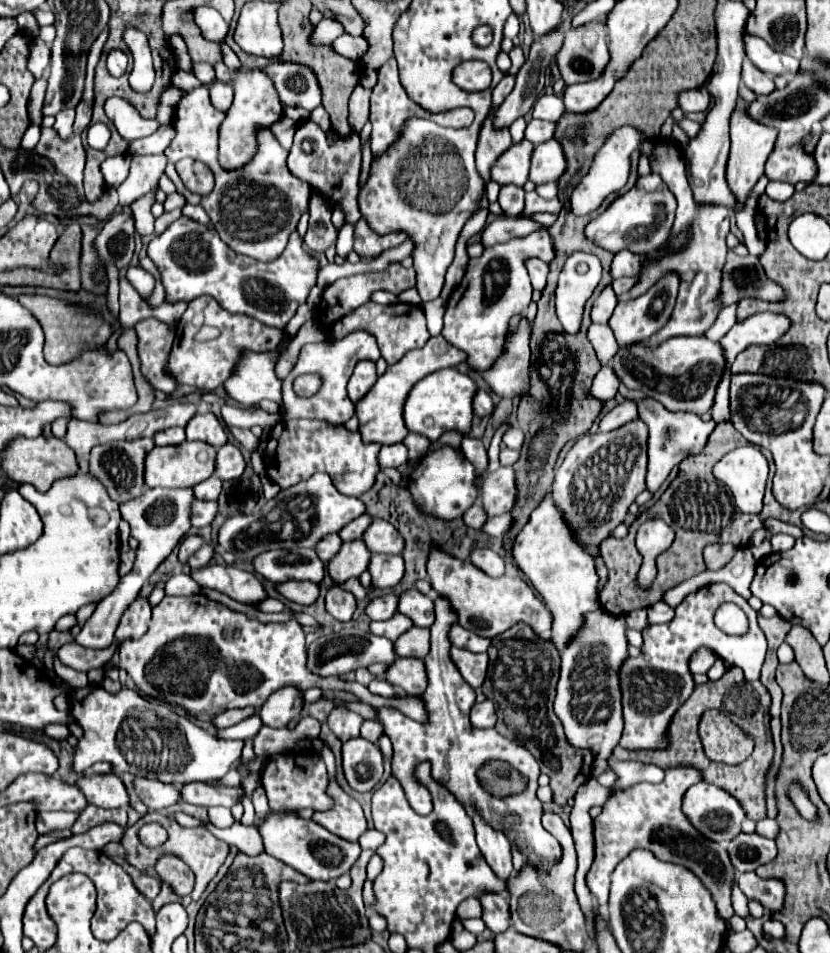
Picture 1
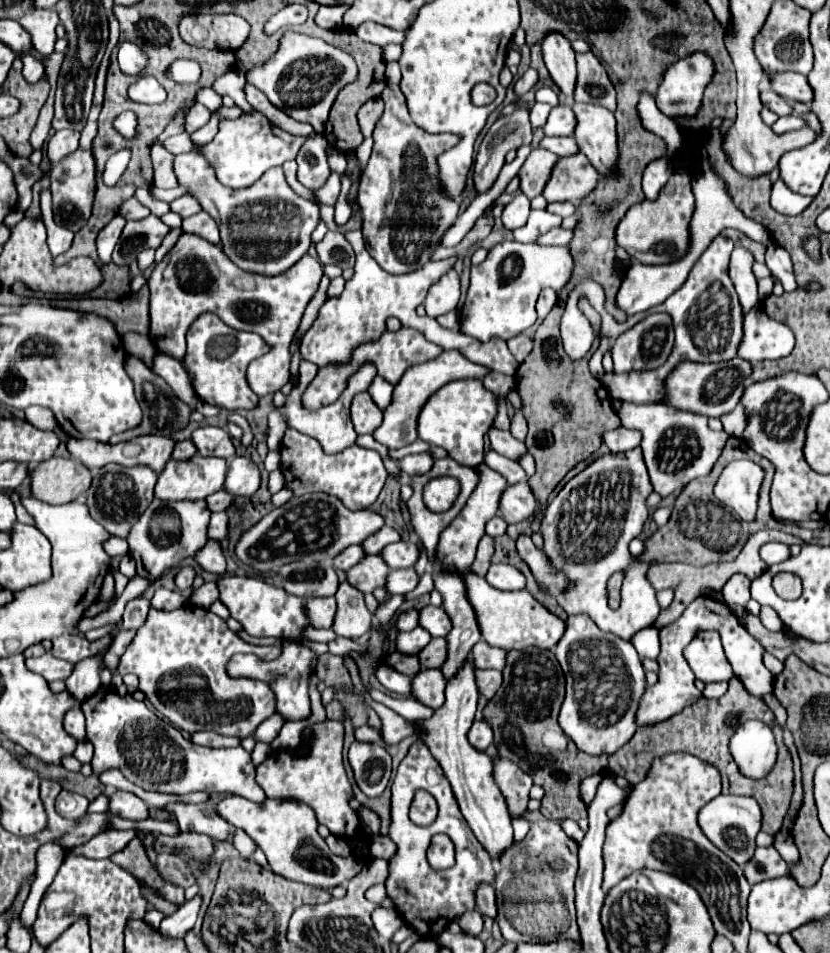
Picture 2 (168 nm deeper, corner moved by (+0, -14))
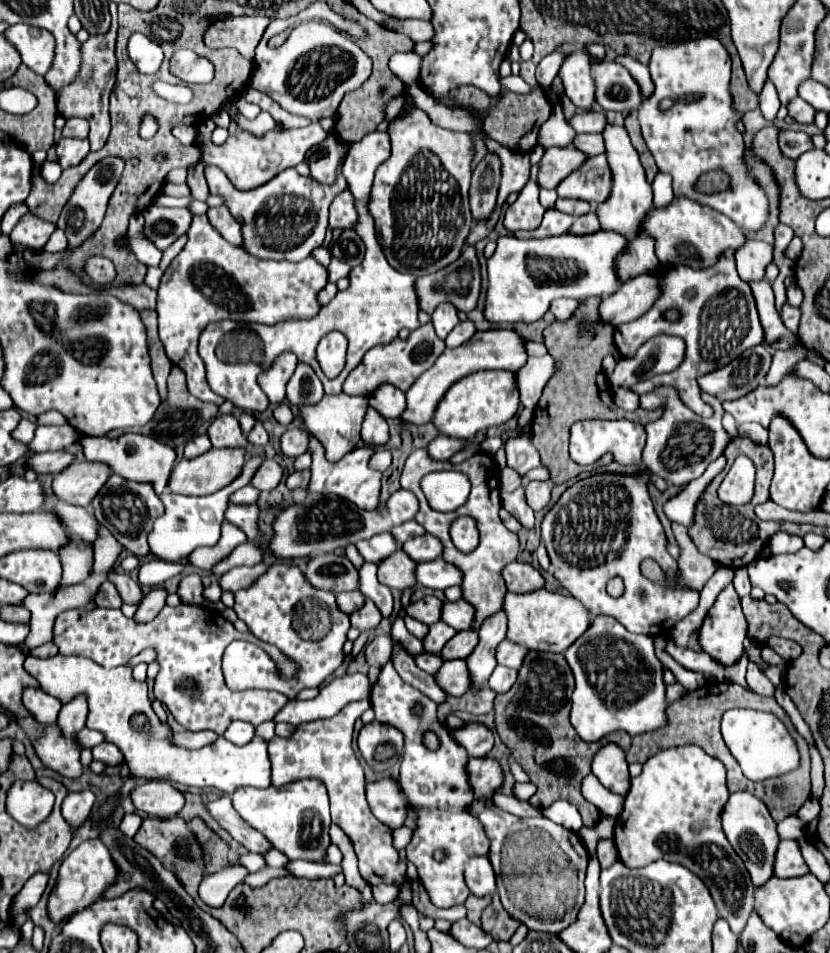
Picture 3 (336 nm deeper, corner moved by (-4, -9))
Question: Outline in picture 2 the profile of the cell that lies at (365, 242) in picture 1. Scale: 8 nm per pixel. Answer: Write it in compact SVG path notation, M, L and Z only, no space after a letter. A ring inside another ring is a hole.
M398 85L382 91L384 113L374 129L372 157L360 179L358 205L362 211L362 235L376 263L394 275L420 269L436 249L444 231L458 215L458 203L442 195L436 155L452 149L460 135L430 135L414 125Z

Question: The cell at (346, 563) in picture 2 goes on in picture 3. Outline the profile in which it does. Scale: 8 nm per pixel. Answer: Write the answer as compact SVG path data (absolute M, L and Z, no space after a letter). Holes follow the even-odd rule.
M386 532L386 534L378 534L378 536L374 536L374 538L366 540L366 542L358 542L356 548L358 548L358 552L362 554L364 560L368 560L368 562L382 562L390 554L398 552L400 544L392 538L390 532Z

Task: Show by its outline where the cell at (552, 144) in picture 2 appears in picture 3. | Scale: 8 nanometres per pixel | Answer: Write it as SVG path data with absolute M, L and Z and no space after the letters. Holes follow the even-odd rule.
M578 134L574 140L574 146L586 154L604 154L606 146L604 146L604 138L602 134Z

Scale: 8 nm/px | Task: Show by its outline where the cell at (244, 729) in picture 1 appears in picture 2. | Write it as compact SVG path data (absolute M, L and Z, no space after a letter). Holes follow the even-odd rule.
M278 713L272 715L270 719L266 719L266 721L262 721L262 723L258 725L258 729L254 731L254 741L272 743L274 737L278 735L278 731L280 731L282 725L284 725L284 719L282 719Z

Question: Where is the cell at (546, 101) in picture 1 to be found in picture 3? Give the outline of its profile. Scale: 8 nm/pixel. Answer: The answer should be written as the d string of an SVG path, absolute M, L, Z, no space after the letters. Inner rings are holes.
M580 112L576 114L572 120L570 120L570 126L582 134L582 132L602 132L606 128L608 120L604 114L598 114L598 112Z

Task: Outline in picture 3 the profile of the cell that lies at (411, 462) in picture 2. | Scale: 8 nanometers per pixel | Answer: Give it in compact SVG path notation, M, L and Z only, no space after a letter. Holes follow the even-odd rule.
M438 436L434 438L430 444L428 444L428 454L434 458L434 460L448 460L452 454L456 452L462 452L470 448L470 442L466 440L458 440L458 438L446 438L446 436Z

